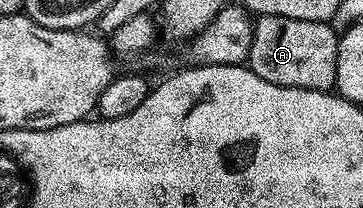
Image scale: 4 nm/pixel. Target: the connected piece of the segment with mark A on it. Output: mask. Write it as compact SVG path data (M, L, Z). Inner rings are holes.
M256 16L246 64L258 78L278 86L331 92L336 86L339 40L337 29L323 20Z

